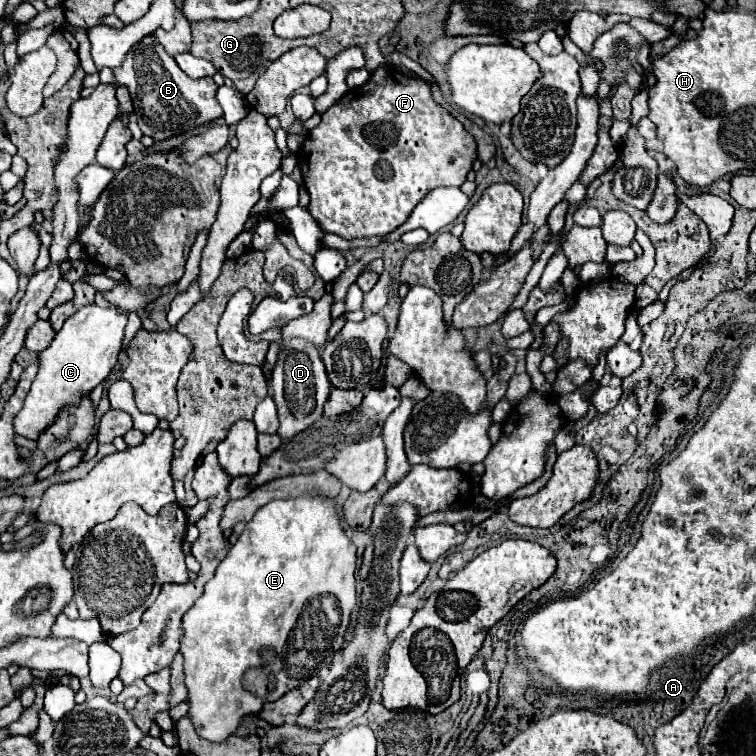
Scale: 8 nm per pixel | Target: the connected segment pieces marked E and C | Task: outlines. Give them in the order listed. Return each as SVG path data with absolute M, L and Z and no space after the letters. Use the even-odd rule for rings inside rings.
M302 495L300 499L280 499L280 501L270 501L268 505L264 505L254 519L246 525L244 533L238 537L238 543L232 545L232 549L228 551L226 559L218 565L214 579L210 579L204 587L204 595L196 601L196 605L184 615L182 619L182 637L180 637L180 653L184 655L184 683L188 689L188 715L190 721L196 729L196 733L212 743L222 743L228 737L232 737L238 729L238 725L242 723L242 719L246 715L258 715L262 711L262 703L270 703L270 701L278 701L282 695L286 695L290 689L300 687L302 683L306 683L312 675L318 675L318 671L324 665L332 663L332 657L336 651L342 649L344 645L344 633L348 629L350 623L350 613L352 607L356 605L356 585L354 585L354 571L356 571L356 545L350 543L350 539L346 537L346 533L340 527L340 519L334 511L334 499L328 497L310 497L310 495ZM254 667L262 667L262 669L270 669L274 675L274 691L268 693L266 697L256 697L250 691L244 689L242 685L242 677L248 669Z
M86 305L72 315L56 333L50 347L38 353L38 375L26 397L22 411L14 417L14 431L26 439L36 441L60 415L64 407L78 407L84 395L90 395L114 369L124 339L126 313L118 307L102 309Z

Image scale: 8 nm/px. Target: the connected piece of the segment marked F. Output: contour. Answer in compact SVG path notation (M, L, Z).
M394 65L378 67L362 87L350 89L332 105L322 115L320 125L306 135L306 141L298 151L304 185L310 193L308 211L326 233L336 233L344 239L386 235L398 229L428 191L440 185L460 187L476 157L476 139L458 119L432 99L430 85L400 73Z

